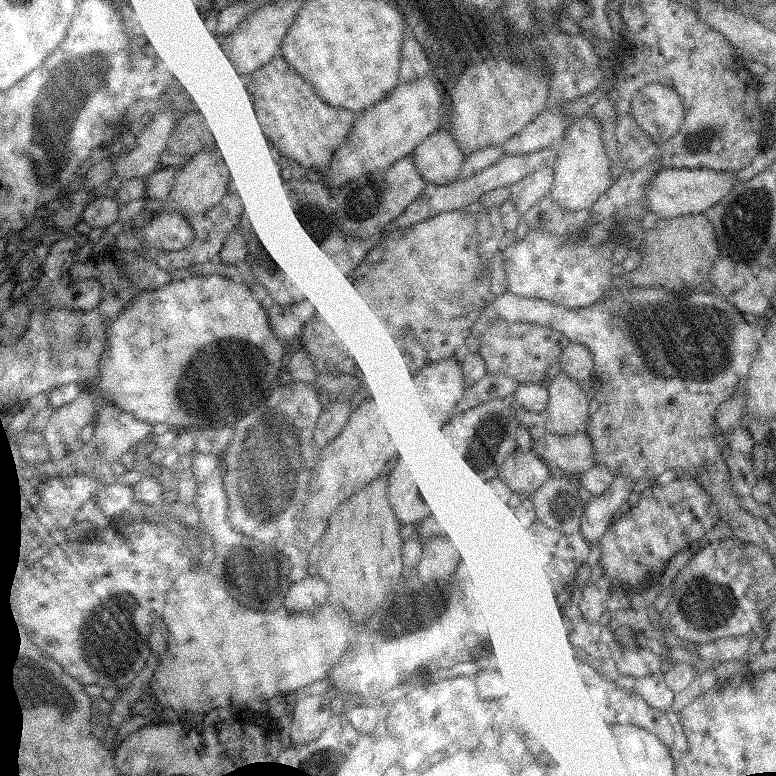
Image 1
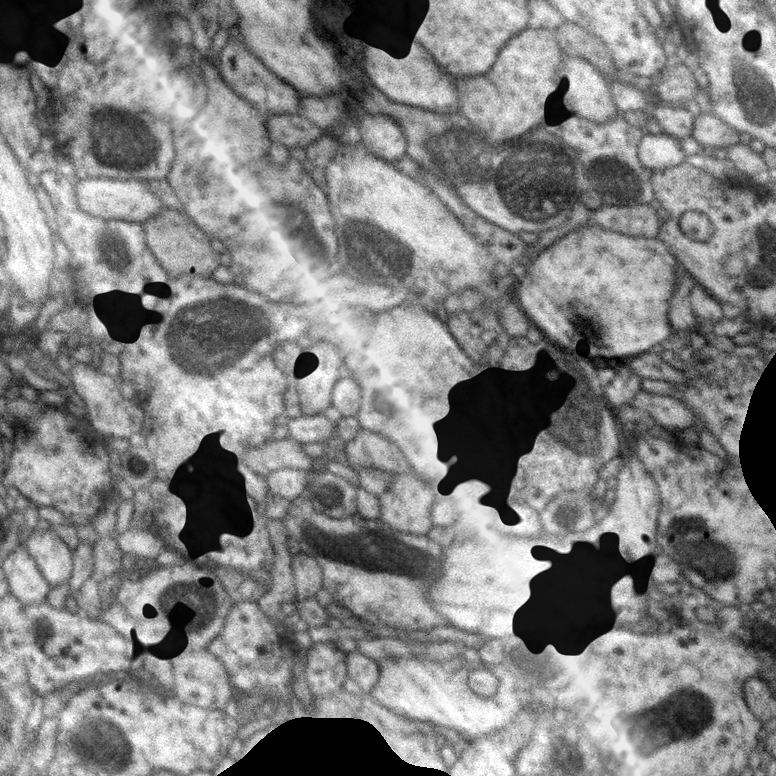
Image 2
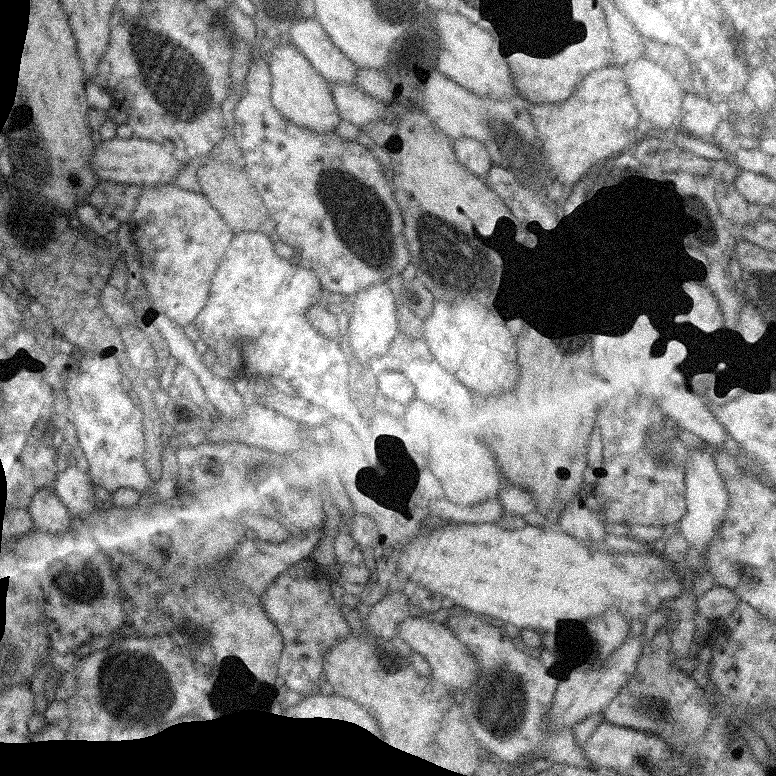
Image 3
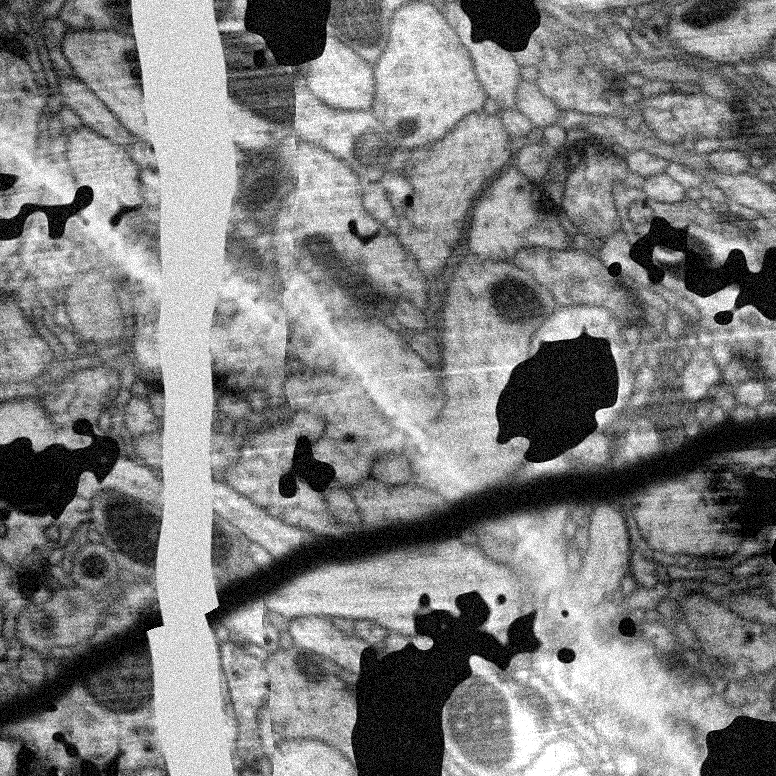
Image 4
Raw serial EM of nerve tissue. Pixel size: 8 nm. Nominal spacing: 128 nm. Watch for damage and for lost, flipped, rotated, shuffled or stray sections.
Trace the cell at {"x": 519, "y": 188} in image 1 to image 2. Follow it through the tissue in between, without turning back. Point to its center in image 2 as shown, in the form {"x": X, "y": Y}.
{"x": 293, "y": 132}

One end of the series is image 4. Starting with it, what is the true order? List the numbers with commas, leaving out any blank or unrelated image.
4, 3, 2, 1

